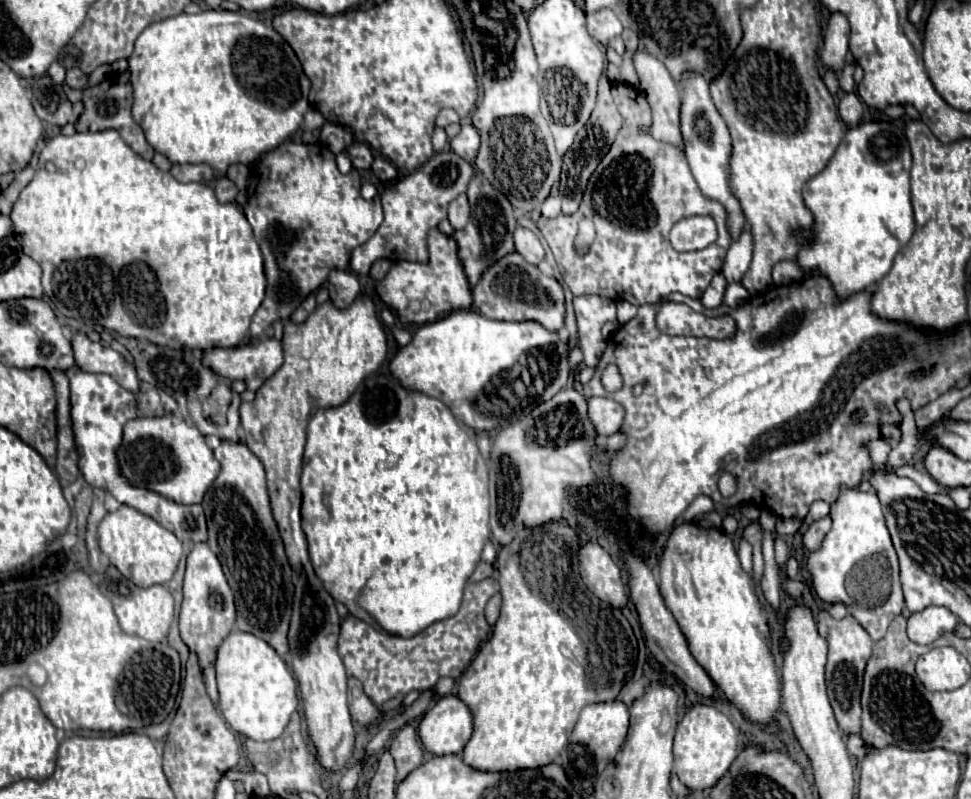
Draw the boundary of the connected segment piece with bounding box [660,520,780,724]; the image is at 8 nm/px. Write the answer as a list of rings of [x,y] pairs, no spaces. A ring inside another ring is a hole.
[[[686,520],[680,522],[680,524],[676,524],[674,530],[672,530],[672,534],[670,534],[670,538],[668,538],[668,544],[666,544],[666,548],[664,548],[662,560],[660,560],[660,594],[662,594],[662,598],[664,598],[666,606],[668,606],[668,610],[670,610],[672,616],[676,618],[680,630],[684,632],[692,656],[694,656],[696,662],[708,672],[708,676],[716,682],[716,686],[722,690],[722,694],[724,694],[736,708],[740,708],[740,710],[746,714],[748,720],[760,722],[760,724],[768,724],[770,720],[774,720],[774,714],[780,710],[780,680],[778,680],[778,676],[776,676],[776,662],[774,662],[772,632],[770,632],[770,624],[768,624],[768,614],[766,614],[766,610],[764,610],[764,606],[762,606],[762,602],[760,602],[760,598],[758,598],[758,594],[756,594],[756,590],[754,590],[754,586],[752,586],[750,576],[748,576],[748,574],[742,570],[742,566],[740,566],[740,560],[738,560],[738,554],[736,554],[736,550],[734,550],[732,540],[730,540],[726,534],[722,534],[722,530],[718,530],[718,528],[702,528],[702,526],[698,526],[696,522],[686,522]]]

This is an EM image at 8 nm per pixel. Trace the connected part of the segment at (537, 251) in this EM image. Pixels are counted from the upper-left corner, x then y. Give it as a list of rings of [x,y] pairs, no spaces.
[[[522,226],[516,228],[514,244],[516,244],[516,252],[530,264],[538,264],[544,258],[544,248],[542,248],[538,236],[534,232],[530,232],[528,228],[522,228]]]

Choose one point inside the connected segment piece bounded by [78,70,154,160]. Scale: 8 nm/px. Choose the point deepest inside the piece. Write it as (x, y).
(107, 105)

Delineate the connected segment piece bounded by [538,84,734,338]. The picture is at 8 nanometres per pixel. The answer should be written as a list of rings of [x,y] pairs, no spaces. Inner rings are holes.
[[[614,84],[612,98],[624,116],[624,128],[618,132],[612,148],[592,174],[580,210],[574,216],[558,216],[554,220],[542,216],[538,218],[538,228],[560,266],[560,274],[574,296],[596,294],[614,302],[630,300],[636,306],[660,304],[656,324],[666,334],[728,338],[734,334],[732,318],[708,318],[684,304],[664,302],[670,292],[700,298],[712,276],[720,272],[726,252],[732,244],[732,238],[726,230],[726,210],[722,204],[702,196],[682,150],[658,142],[648,132],[642,132],[642,126],[650,126],[652,116],[640,90]],[[696,214],[714,218],[718,226],[718,240],[700,252],[670,252],[670,228],[678,220]],[[582,216],[590,216],[596,224],[596,240],[590,252],[580,258],[572,242]]]

